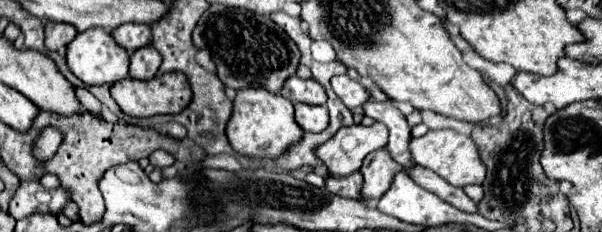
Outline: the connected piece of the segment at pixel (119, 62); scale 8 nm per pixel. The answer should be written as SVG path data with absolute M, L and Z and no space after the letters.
M100 27L82 31L76 35L76 39L72 39L72 43L68 43L66 65L86 87L116 83L116 81L122 81L128 77L128 53L126 53L126 49L118 47L114 43L114 39L110 37L110 33L100 29Z

